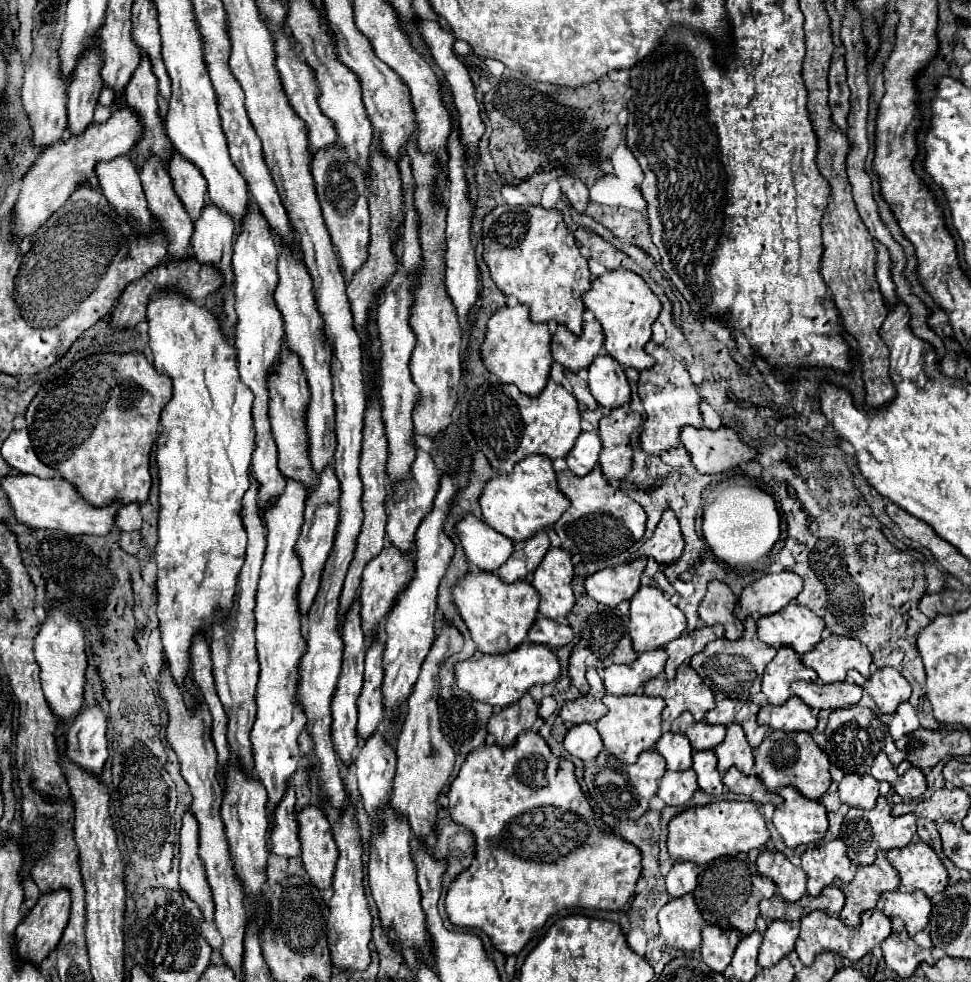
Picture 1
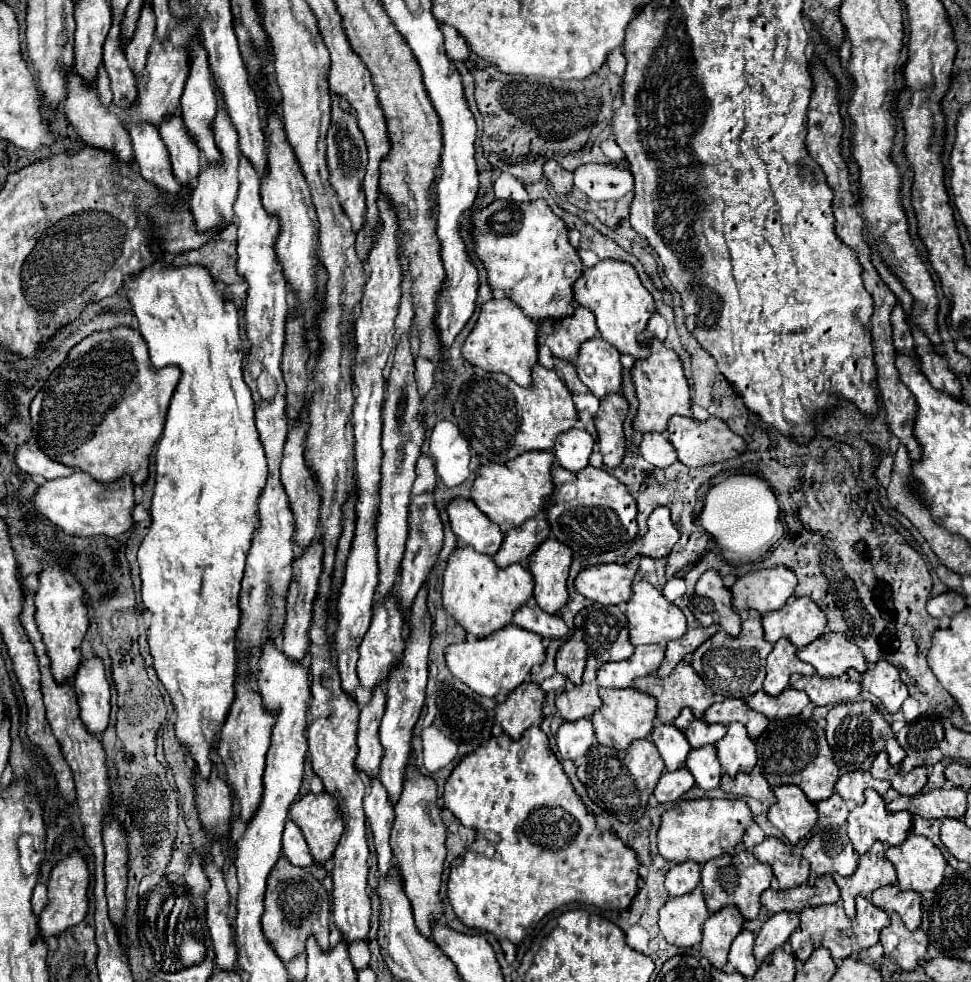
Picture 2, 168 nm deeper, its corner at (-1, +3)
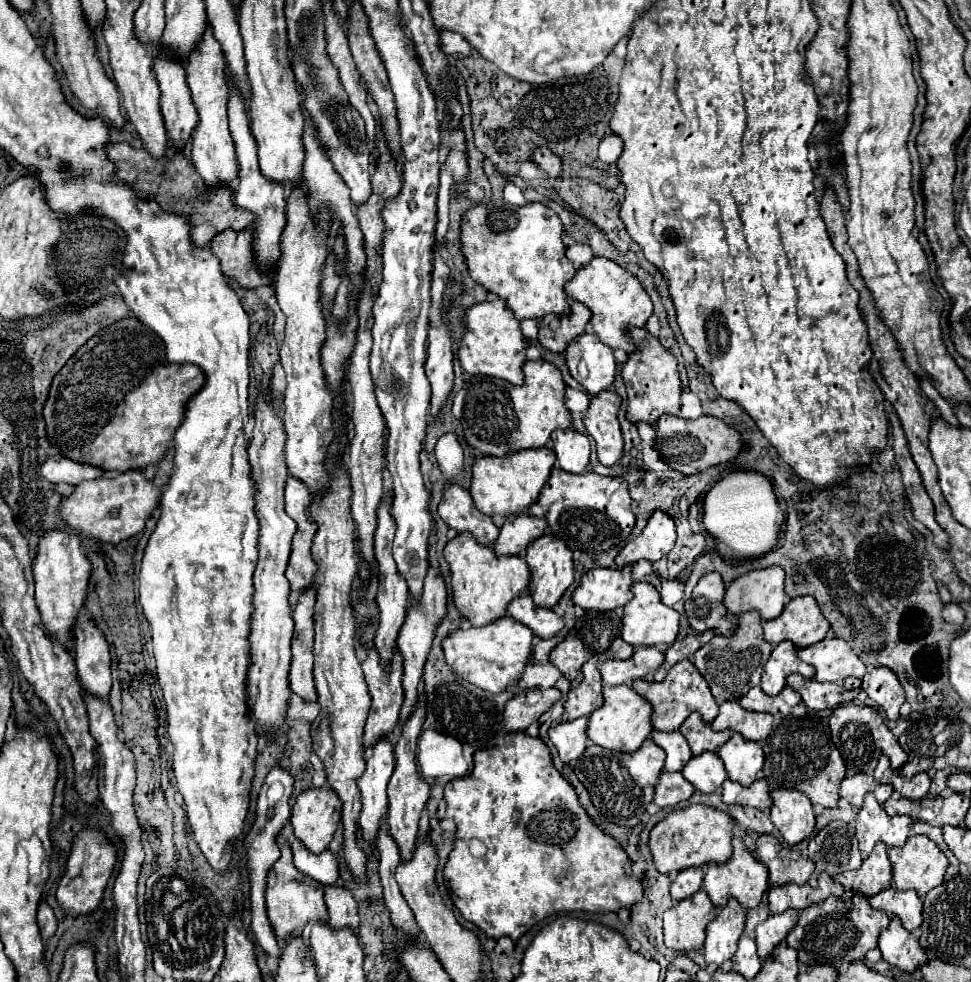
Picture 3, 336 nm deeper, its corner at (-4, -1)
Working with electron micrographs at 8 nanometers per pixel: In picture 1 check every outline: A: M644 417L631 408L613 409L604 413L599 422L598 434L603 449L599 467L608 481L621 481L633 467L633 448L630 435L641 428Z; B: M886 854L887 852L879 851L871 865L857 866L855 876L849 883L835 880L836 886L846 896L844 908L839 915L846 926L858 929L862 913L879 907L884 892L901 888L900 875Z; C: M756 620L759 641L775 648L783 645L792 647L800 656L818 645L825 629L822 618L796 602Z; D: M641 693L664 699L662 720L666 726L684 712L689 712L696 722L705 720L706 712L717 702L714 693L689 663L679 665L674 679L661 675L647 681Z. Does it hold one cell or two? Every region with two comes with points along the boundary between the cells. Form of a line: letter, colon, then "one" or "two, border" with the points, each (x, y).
A: one
B: one
C: one
D: one

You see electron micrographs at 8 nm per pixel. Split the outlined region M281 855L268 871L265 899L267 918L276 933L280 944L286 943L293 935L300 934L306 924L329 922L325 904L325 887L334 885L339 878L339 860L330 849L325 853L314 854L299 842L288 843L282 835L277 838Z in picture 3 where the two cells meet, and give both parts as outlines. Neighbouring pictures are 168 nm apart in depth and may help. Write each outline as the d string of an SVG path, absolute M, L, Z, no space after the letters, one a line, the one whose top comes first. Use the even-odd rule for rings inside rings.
M282 835L277 838L281 855L270 871L268 871L267 885L265 886L265 899L267 918L276 933L280 944L286 943L293 935L300 934L306 924L329 922L329 914L325 904L325 885L316 882L305 874L300 873L293 864L292 849Z
M297 839L290 844L290 849L293 854L293 864L300 873L325 886L336 883L339 878L339 860L330 849L325 853L314 854Z

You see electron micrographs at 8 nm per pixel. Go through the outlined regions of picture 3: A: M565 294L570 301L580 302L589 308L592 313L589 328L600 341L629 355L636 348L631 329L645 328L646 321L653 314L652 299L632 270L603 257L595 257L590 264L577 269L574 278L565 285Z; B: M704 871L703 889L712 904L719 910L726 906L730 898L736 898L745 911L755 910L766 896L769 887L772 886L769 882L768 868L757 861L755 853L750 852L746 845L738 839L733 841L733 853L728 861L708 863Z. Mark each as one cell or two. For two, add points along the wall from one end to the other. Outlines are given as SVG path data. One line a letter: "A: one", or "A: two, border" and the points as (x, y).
A: one
B: one

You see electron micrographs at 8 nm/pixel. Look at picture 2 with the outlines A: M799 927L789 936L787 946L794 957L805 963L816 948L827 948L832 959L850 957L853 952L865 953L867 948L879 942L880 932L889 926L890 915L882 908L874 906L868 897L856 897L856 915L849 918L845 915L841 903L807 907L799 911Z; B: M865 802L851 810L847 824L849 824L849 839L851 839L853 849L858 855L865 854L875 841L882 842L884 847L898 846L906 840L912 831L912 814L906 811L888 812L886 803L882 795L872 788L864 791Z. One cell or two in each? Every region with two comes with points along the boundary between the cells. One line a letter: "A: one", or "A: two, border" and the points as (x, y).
A: one
B: one

